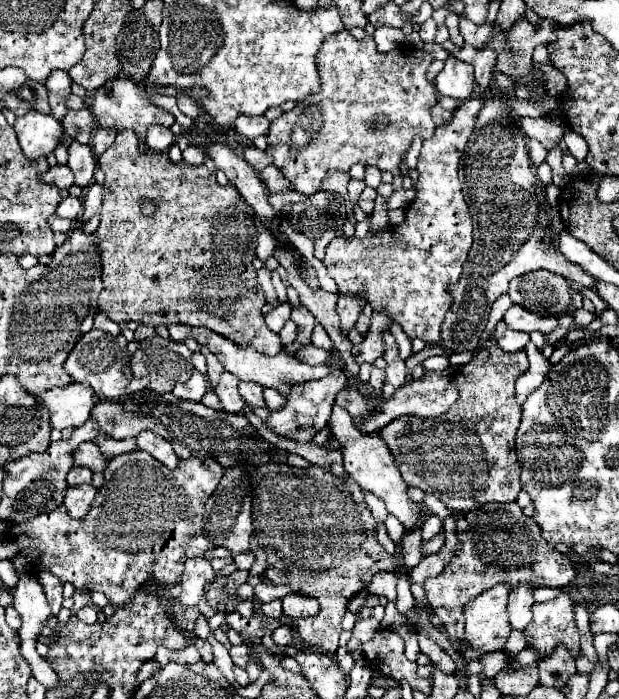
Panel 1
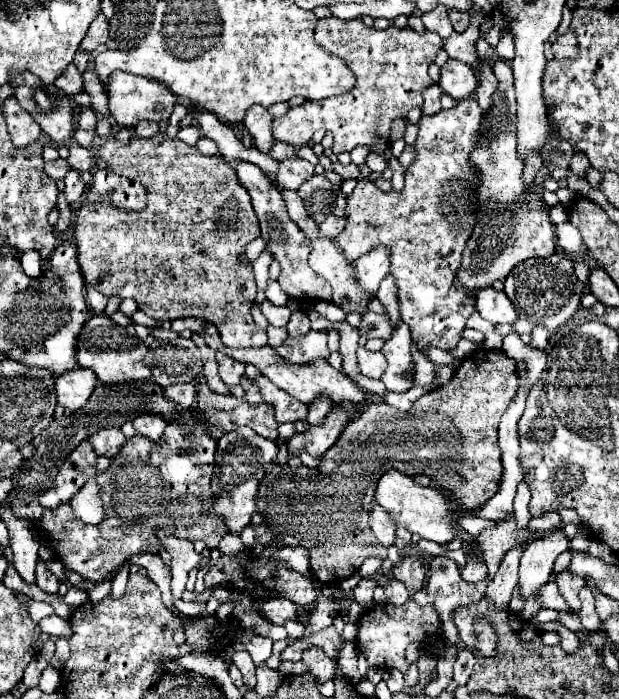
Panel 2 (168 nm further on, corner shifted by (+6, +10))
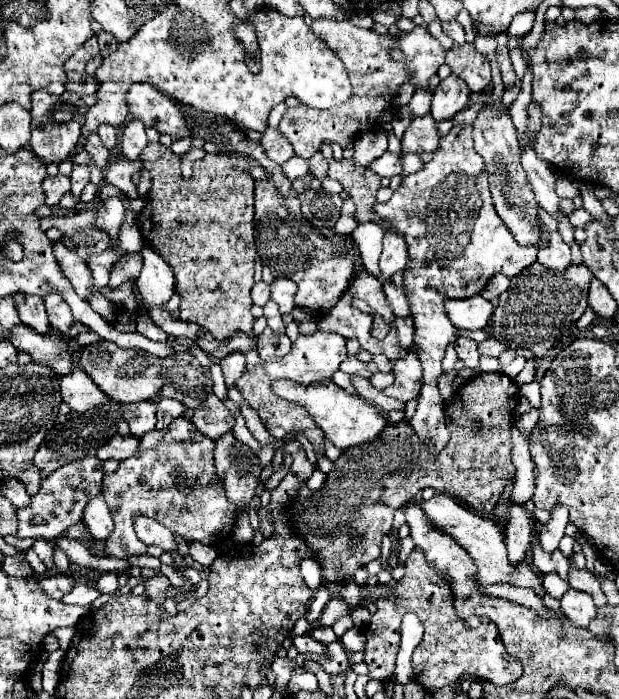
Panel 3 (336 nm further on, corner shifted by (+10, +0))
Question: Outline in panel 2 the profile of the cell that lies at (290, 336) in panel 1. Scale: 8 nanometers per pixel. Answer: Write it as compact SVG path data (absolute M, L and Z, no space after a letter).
M268 326L268 346L278 348L286 338L288 338L288 330L286 330L286 328L274 328L274 326Z

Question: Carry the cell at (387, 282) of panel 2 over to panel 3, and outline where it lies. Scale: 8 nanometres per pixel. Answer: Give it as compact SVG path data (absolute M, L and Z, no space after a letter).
M396 272L386 284L384 284L384 294L386 294L386 300L392 308L392 312L400 318L406 318L410 314L408 310L408 300L402 292L402 272Z

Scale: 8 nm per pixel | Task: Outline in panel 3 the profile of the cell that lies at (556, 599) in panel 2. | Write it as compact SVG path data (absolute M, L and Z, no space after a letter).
M550 574L550 576L544 576L544 580L542 580L542 584L544 584L544 590L552 596L552 598L556 598L556 600L562 600L562 596L566 594L566 590L570 588L562 578L558 578L556 574Z

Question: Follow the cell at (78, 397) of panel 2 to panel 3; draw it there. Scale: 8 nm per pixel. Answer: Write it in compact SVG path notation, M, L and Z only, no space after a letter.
M74 368L74 372L60 378L60 394L74 412L86 412L108 400L82 368Z

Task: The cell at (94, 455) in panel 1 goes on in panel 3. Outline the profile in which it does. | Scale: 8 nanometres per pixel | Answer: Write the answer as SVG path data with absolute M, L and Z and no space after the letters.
M116 434L112 440L108 440L106 444L102 444L98 448L98 458L104 462L104 460L124 460L128 456L132 456L138 448L138 440L130 434L126 438L122 438L120 434Z

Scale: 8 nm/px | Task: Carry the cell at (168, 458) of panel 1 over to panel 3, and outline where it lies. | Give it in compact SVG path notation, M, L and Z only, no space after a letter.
M136 402L124 408L124 420L130 424L130 432L136 438L156 428L156 406L154 402Z

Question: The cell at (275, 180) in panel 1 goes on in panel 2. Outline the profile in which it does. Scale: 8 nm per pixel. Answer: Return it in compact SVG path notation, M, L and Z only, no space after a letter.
M292 158L280 162L280 170L274 174L274 182L286 190L298 190L310 176L314 174L314 166L306 160Z

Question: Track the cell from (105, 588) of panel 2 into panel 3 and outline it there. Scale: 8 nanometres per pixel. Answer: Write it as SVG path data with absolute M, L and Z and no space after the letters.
M106 572L98 578L96 582L96 590L100 594L114 594L118 590L118 576L114 572Z

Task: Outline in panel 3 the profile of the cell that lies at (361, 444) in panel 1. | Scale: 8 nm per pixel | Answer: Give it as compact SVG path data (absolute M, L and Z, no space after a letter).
M434 494L430 500L412 500L412 502L418 504L424 510L424 514L432 522L432 526L436 526L440 532L448 534L456 544L460 544L460 548L464 548L472 556L472 560L476 564L476 582L478 584L506 582L506 584L532 588L538 596L544 594L544 588L542 588L534 568L530 568L526 562L520 562L518 566L512 566L508 562L504 534L502 534L500 526L492 518L478 516L478 514L462 508L454 498L450 498L446 494Z

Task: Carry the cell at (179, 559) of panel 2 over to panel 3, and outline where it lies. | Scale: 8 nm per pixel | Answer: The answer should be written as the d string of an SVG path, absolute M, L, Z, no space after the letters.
M142 516L142 518L138 518L138 520L134 522L134 528L136 528L138 538L140 538L146 546L154 544L154 546L160 546L164 552L176 552L174 534L172 534L168 528L164 528L160 522Z

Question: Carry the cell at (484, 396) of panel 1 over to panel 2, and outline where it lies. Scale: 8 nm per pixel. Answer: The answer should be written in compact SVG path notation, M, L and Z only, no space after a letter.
M502 350L476 352L460 362L452 382L428 392L426 398L418 398L406 416L398 416L398 410L390 408L384 402L370 404L364 414L360 414L360 418L354 418L352 424L346 426L332 450L324 454L318 468L312 470L300 466L292 470L290 466L270 464L268 474L260 482L256 508L262 514L266 526L274 532L274 540L292 548L302 546L310 552L312 578L316 578L324 586L336 586L346 576L358 572L366 558L386 558L386 548L378 542L368 524L372 512L370 504L374 502L376 484L384 474L386 464L408 476L430 476L434 486L446 490L450 498L466 510L482 508L488 498L496 494L500 486L498 424L516 390L518 372L514 360L510 360Z

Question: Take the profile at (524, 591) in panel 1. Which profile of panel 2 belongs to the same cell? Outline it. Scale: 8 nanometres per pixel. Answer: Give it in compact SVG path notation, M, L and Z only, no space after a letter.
M562 528L530 542L520 560L520 594L528 598L534 590L542 588L552 574L554 560L558 554L568 550L568 538Z

